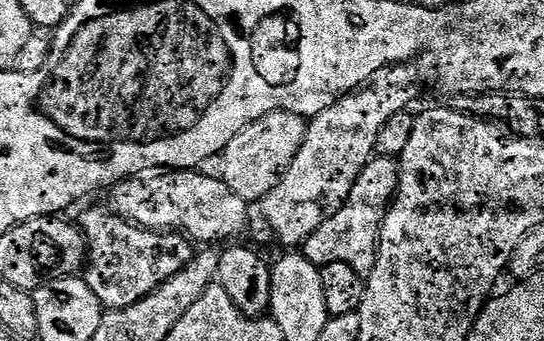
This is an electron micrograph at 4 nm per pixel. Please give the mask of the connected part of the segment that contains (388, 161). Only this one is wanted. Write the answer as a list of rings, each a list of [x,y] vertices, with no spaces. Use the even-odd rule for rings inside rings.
[[[380,156],[371,159],[359,172],[351,196],[347,196],[345,203],[328,215],[303,244],[305,258],[319,268],[332,262],[342,262],[362,272],[373,267],[381,239],[381,225],[396,195],[398,177],[399,166],[394,159]]]

